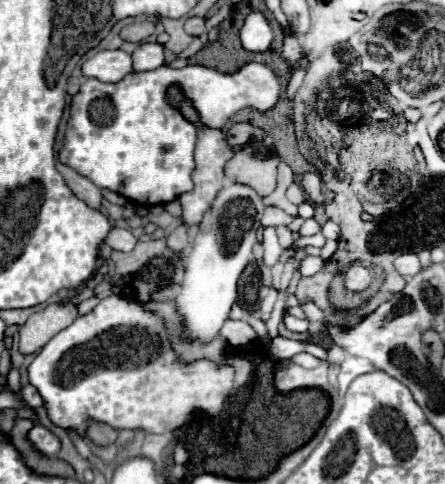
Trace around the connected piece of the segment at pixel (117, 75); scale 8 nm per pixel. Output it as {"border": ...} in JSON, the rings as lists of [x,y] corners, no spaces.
{"border":[[[100,50],[82,64],[82,74],[102,82],[120,82],[132,72],[132,56],[124,50]]]}

